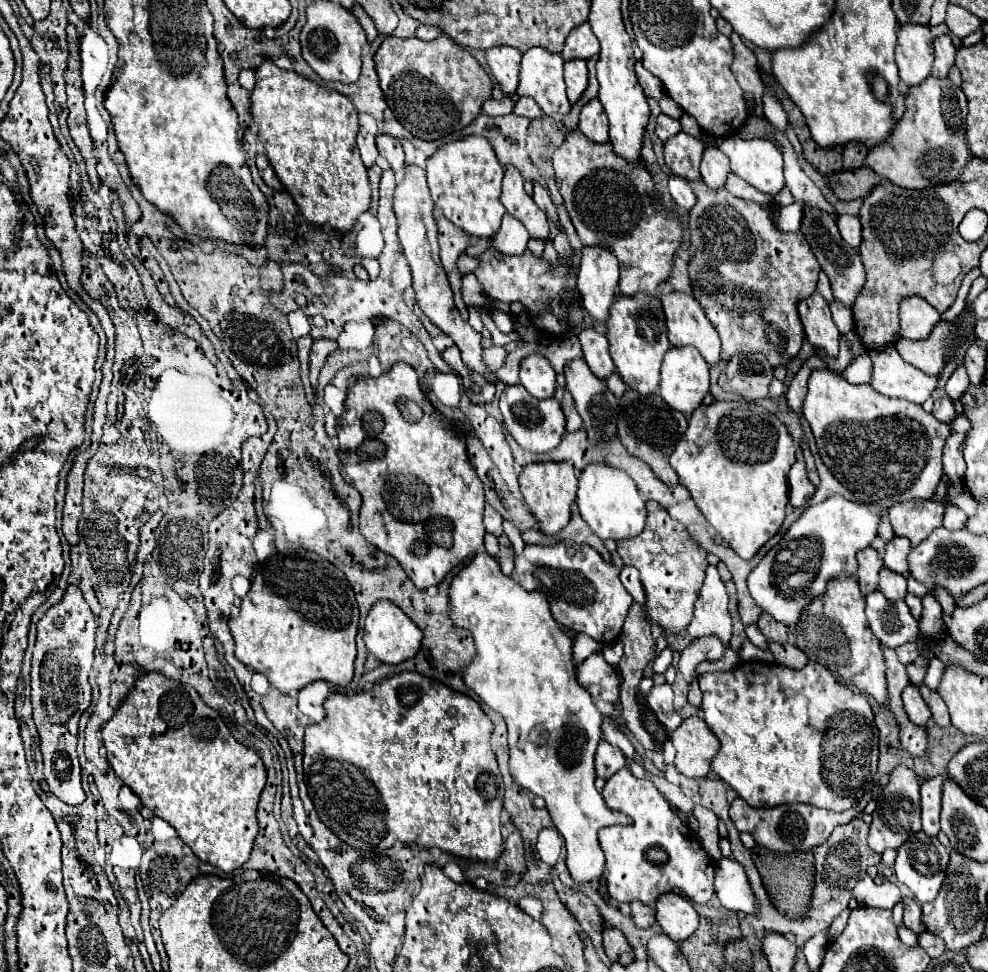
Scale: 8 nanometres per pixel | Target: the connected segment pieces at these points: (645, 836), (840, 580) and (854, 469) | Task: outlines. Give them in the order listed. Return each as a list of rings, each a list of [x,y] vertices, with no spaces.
[[[626,767],[606,781],[602,797],[610,809],[620,809],[634,819],[634,825],[612,825],[598,833],[606,855],[606,887],[612,899],[618,903],[642,901],[652,907],[660,895],[678,891],[692,903],[710,901],[714,893],[714,861],[652,781],[636,779]]]
[[[842,573],[832,577],[826,585],[826,591],[820,597],[814,597],[800,613],[796,623],[796,645],[808,655],[810,661],[830,669],[838,681],[846,681],[848,685],[854,685],[862,693],[874,697],[878,703],[886,703],[886,665],[882,647],[870,631],[864,607],[866,601],[854,575]]]
[[[814,371],[808,379],[808,395],[804,401],[804,417],[808,419],[818,453],[832,475],[854,495],[860,503],[870,505],[876,511],[888,511],[890,505],[908,499],[930,499],[944,475],[942,447],[952,435],[952,425],[938,421],[932,413],[926,413],[922,405],[914,405],[906,399],[886,397],[870,389],[870,385],[852,385],[832,371]]]

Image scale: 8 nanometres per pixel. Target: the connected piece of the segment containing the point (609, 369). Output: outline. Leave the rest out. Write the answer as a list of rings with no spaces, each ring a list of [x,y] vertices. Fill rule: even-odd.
[[[584,329],[578,335],[580,343],[582,343],[582,351],[584,351],[584,359],[588,363],[588,367],[592,369],[592,373],[598,379],[606,379],[614,373],[614,363],[612,357],[608,353],[608,341],[602,333],[598,333],[596,329]]]

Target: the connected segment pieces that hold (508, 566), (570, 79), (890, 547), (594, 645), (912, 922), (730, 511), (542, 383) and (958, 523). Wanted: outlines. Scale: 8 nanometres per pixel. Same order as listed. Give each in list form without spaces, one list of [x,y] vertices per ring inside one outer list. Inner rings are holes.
[[[502,535],[498,541],[500,541],[500,559],[498,561],[500,561],[502,573],[504,575],[512,575],[512,571],[514,571],[514,551],[512,551],[512,545],[510,545],[506,535]]]
[[[566,61],[564,63],[564,81],[568,91],[568,101],[574,105],[588,87],[588,67],[586,61]]]
[[[892,537],[892,541],[886,545],[886,553],[884,553],[884,565],[904,577],[908,577],[908,565],[906,565],[906,557],[910,553],[910,541],[906,541],[906,537]]]
[[[580,633],[574,641],[574,663],[580,665],[586,657],[590,657],[592,653],[600,651],[600,643],[594,641],[592,637],[586,637],[584,633]]]
[[[906,897],[906,899],[902,901],[902,905],[904,905],[904,925],[906,925],[908,929],[912,929],[916,935],[924,933],[926,927],[924,927],[924,923],[922,923],[920,903],[918,903],[916,899],[908,899],[908,897]]]
[[[714,401],[708,407],[700,405],[692,413],[684,437],[670,455],[670,465],[676,469],[680,483],[690,491],[696,507],[742,559],[752,559],[756,551],[780,531],[788,505],[788,471],[794,461],[794,441],[788,429],[774,413],[748,401]]]
[[[528,355],[520,367],[520,383],[536,399],[548,399],[556,389],[556,373],[544,355]]]
[[[948,506],[945,512],[943,526],[946,529],[964,529],[966,521],[968,521],[968,515],[963,511],[960,511],[959,508],[952,508]]]

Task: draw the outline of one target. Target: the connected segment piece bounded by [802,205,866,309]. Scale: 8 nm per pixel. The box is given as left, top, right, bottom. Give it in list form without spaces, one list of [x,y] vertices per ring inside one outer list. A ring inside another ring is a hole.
[[[806,205],[806,217],[802,221],[802,233],[806,233],[812,249],[814,249],[814,255],[820,263],[820,267],[826,271],[826,275],[830,277],[830,285],[832,285],[832,293],[834,297],[848,309],[854,307],[854,301],[858,297],[858,293],[862,291],[864,283],[866,283],[866,271],[864,271],[864,265],[860,261],[860,253],[858,249],[850,247],[838,233],[838,227],[836,227],[836,219],[820,209],[814,209],[814,207],[808,207]]]

